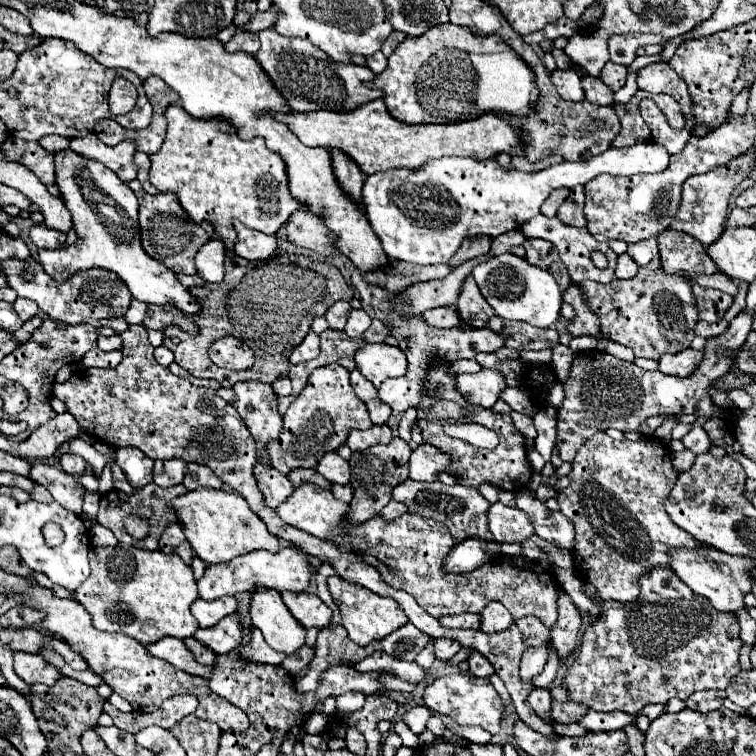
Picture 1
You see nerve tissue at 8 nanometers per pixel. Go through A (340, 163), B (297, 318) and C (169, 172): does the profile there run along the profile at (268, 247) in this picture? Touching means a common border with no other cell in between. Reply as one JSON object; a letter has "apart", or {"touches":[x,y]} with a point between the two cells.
{"A":"apart","B":{"touches":[252,260]},"C":{"touches":[247,227]}}

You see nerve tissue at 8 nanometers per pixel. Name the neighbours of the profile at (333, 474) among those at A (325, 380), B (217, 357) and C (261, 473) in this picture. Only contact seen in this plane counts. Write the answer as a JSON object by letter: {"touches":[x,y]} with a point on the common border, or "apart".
{"A":{"touches":[323,455]},"B":"apart","C":"apart"}

